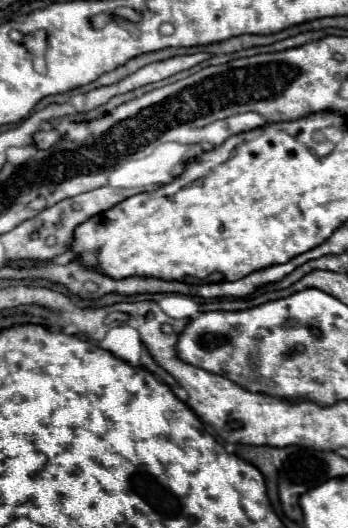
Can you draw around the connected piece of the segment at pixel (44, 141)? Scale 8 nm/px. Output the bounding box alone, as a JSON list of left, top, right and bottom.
[33,130,59,150]

